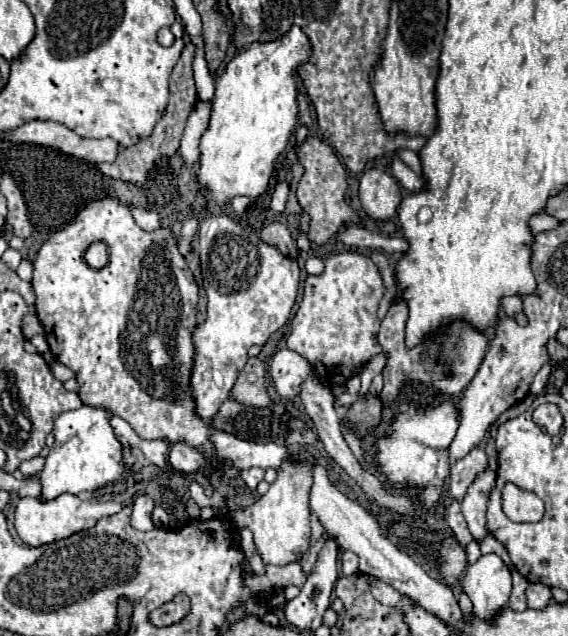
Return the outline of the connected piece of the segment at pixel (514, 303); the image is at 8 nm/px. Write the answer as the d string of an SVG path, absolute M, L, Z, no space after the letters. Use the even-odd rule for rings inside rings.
M503 296L501 298L501 308L505 310L507 316L515 316L515 312L523 310L523 302L519 296Z

